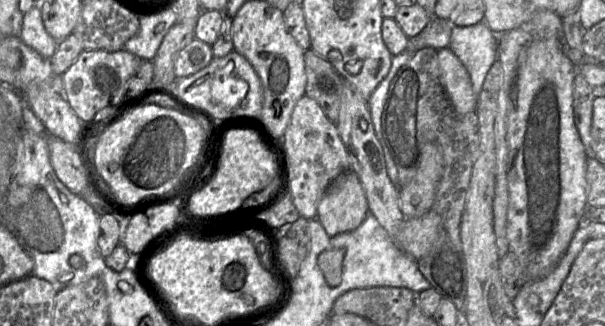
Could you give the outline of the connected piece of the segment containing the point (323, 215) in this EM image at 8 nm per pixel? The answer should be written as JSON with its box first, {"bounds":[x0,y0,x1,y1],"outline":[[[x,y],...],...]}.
{"bounds":[316,170,369,235],"outline":[[[351,170],[344,171],[326,189],[316,219],[328,235],[356,229],[369,213],[363,186]]]}

